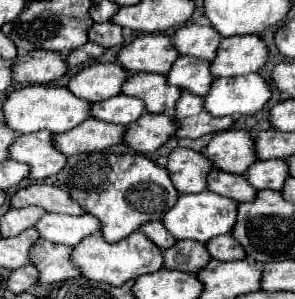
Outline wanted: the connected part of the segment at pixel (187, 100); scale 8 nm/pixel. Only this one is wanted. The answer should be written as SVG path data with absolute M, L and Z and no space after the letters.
M181 91L179 103L175 103L175 123L179 129L175 131L175 137L179 139L197 139L207 133L217 133L223 129L229 129L233 119L231 117L213 117L203 109L203 97L197 97L189 91Z

